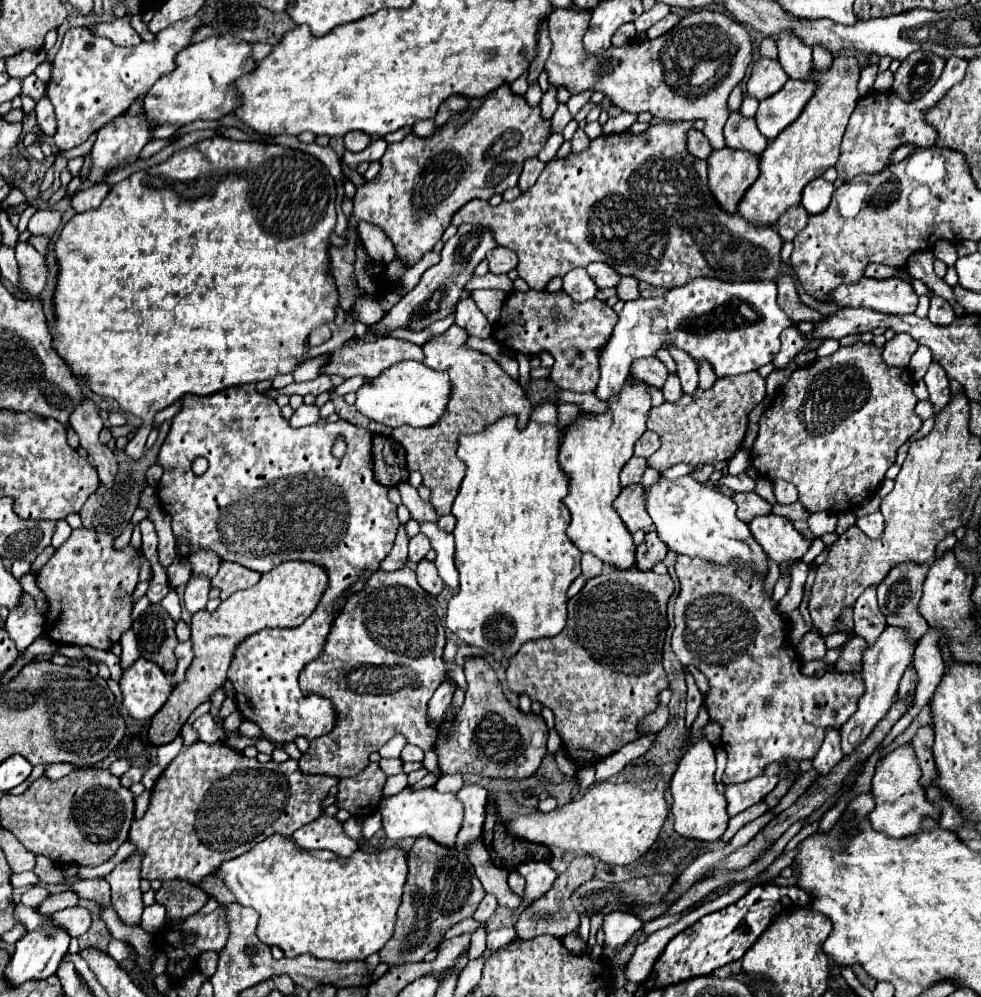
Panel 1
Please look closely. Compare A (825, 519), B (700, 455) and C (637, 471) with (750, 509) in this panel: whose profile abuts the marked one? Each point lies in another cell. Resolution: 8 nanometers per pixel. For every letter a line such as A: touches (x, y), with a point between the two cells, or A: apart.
A: apart
B: apart
C: apart

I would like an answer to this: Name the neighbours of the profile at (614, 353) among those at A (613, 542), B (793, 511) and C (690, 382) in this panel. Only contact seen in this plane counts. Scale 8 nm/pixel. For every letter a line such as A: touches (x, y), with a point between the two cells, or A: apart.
A: touches (619, 391)
B: apart
C: touches (685, 351)

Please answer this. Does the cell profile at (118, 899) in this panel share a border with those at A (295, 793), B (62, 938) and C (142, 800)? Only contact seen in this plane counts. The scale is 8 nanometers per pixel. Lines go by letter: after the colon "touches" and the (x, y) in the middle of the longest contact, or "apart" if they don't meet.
A: touches (139, 862)
B: apart
C: apart

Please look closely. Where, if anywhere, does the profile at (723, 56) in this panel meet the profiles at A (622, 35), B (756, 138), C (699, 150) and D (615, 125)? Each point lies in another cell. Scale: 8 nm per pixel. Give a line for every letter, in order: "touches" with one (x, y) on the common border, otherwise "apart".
A: touches (623, 45)
B: touches (723, 129)
C: touches (707, 139)
D: touches (629, 112)

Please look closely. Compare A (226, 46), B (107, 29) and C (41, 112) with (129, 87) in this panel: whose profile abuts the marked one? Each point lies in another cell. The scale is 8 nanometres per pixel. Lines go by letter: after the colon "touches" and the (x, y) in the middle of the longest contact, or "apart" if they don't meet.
A: touches (168, 72)
B: touches (111, 40)
C: touches (54, 112)

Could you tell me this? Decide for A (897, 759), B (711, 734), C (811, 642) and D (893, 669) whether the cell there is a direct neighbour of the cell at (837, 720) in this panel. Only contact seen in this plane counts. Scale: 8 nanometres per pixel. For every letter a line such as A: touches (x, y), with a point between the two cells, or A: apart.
A: apart
B: touches (721, 730)
C: touches (797, 654)
D: touches (856, 706)

